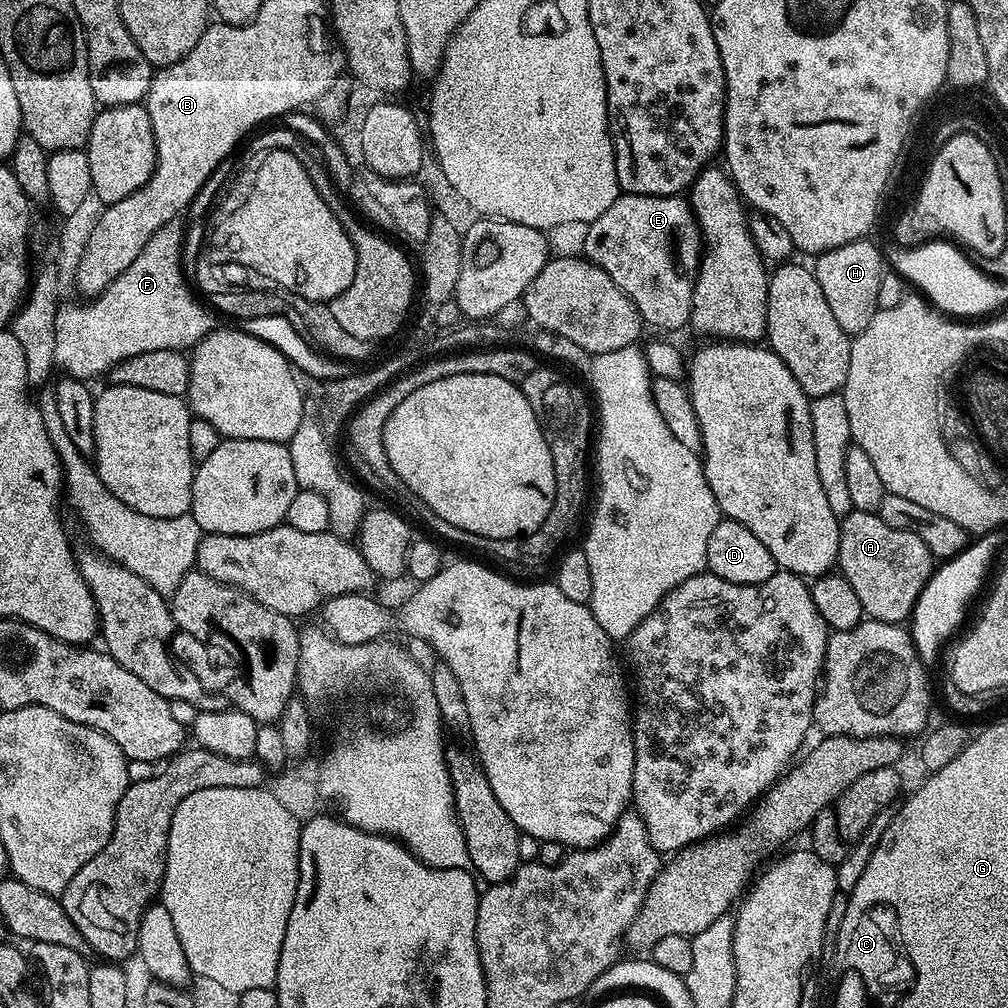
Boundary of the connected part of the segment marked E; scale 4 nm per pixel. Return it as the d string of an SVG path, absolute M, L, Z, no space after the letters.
M624 192L610 210L583 229L583 259L614 278L614 286L634 302L641 321L672 332L689 323L692 286L700 266L702 241L691 203L679 196L639 196Z

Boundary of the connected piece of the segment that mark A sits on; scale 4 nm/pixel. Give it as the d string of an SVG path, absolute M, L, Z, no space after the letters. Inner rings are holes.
M853 510L840 522L838 571L858 594L858 602L862 602L862 610L867 619L904 624L911 617L926 582L932 577L934 557L930 554L926 542L918 538L918 534L910 534L910 530L898 530L882 522L882 518L875 512Z

